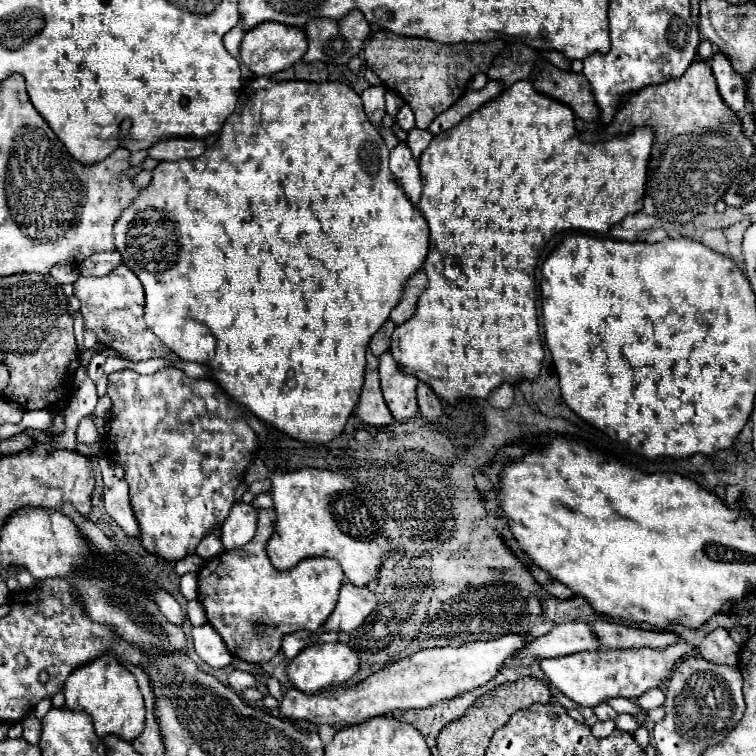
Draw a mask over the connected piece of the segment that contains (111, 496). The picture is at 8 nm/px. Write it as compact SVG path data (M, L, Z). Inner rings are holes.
M108 456L98 458L98 466L104 478L104 510L106 514L122 526L122 530L128 536L138 536L138 522L130 506L130 496L128 496L128 484L124 480L118 480L114 476L114 462L108 460Z

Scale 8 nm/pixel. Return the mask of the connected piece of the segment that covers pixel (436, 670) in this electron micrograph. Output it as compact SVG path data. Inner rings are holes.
M502 636L498 640L488 642L468 642L458 648L426 648L416 654L398 660L376 674L368 676L356 686L338 688L334 692L326 690L320 694L304 694L296 688L288 688L284 694L284 702L280 702L280 714L290 720L308 720L312 724L330 724L330 726L350 726L360 724L362 720L392 714L394 710L410 710L410 708L428 708L442 700L452 700L462 692L478 688L494 678L504 662L524 646L524 636Z

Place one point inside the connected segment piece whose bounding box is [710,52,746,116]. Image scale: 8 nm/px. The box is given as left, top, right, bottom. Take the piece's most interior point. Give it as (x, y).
(730, 84)

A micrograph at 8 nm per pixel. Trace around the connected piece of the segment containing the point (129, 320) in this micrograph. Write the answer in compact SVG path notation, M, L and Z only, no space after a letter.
M124 264L116 266L108 276L102 278L84 278L80 276L74 282L74 296L82 302L82 316L86 328L94 330L98 342L122 354L132 362L148 358L168 358L178 360L178 356L154 336L154 332L144 322L144 290L138 276Z

